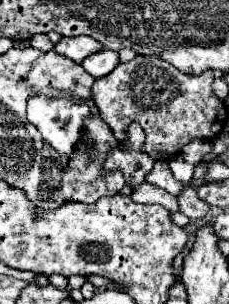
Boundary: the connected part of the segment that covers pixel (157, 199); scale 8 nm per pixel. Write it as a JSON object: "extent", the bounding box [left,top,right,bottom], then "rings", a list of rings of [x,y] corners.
{"extent":[130,183,178,213],"rings":[[[148,183],[148,187],[140,187],[140,189],[134,189],[130,199],[134,203],[158,203],[162,207],[166,207],[170,213],[176,213],[178,211],[178,199],[170,193],[166,193],[164,189],[158,189],[154,185]]]}

